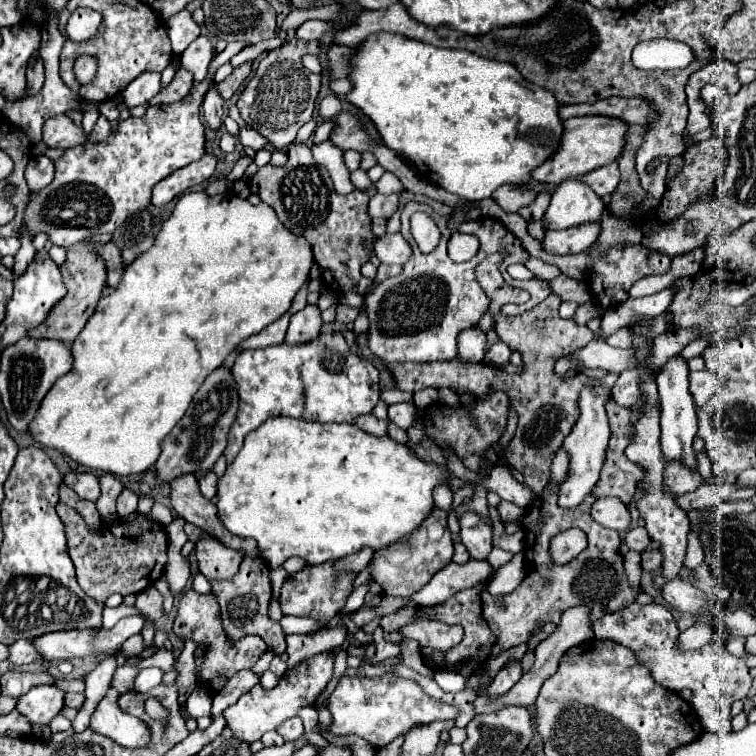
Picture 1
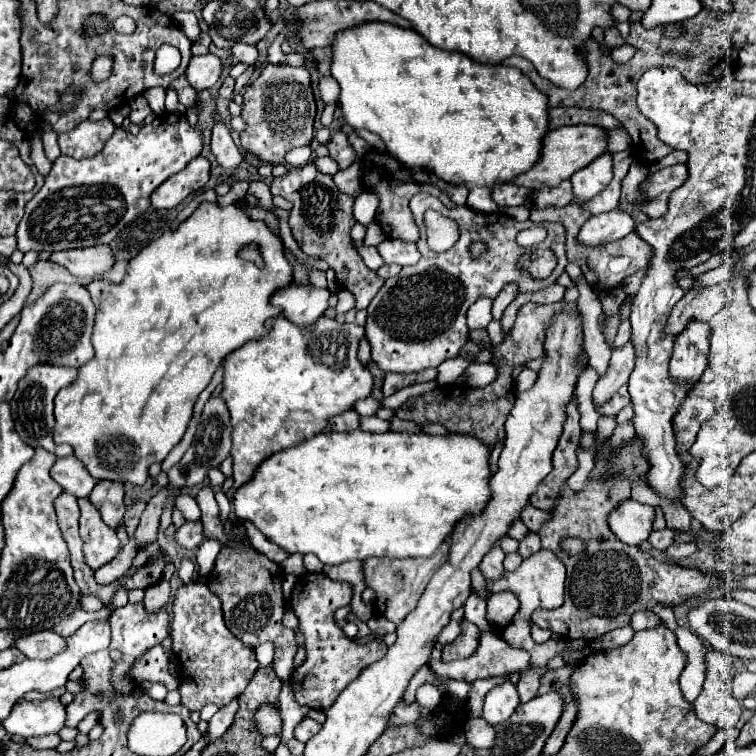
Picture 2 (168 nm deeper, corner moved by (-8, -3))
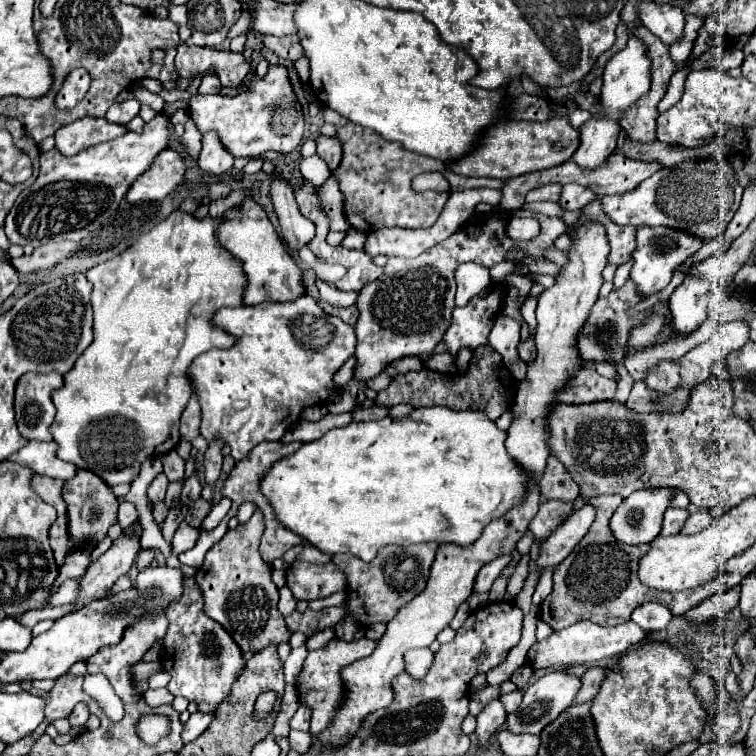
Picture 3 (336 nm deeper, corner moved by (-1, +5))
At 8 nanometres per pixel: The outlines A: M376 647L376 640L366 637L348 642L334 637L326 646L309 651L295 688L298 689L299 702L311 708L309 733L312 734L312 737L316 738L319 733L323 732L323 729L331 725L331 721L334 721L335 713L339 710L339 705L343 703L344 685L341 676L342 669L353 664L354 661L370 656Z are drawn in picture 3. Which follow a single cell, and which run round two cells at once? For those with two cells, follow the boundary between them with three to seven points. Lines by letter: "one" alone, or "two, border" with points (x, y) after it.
A: one

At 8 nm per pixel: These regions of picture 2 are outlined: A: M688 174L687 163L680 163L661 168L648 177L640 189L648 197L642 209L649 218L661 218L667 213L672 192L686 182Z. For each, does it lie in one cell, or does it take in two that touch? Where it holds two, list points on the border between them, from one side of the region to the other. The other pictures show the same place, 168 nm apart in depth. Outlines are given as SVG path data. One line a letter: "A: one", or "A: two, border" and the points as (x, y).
A: one

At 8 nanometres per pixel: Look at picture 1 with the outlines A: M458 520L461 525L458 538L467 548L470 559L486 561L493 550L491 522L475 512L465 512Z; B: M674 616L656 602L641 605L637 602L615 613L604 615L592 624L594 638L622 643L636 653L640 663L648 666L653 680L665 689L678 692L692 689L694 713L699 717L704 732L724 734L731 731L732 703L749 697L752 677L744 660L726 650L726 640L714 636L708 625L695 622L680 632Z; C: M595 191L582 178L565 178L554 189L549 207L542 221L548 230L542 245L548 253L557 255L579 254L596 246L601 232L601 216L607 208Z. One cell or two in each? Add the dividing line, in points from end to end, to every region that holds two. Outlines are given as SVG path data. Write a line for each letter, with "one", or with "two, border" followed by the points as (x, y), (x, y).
A: one
B: two, border (680, 632), (675, 644), (678, 648), (685, 650), (700, 647), (708, 642), (713, 635)
C: two, border (599, 222), (589, 221), (566, 228), (548, 230)

